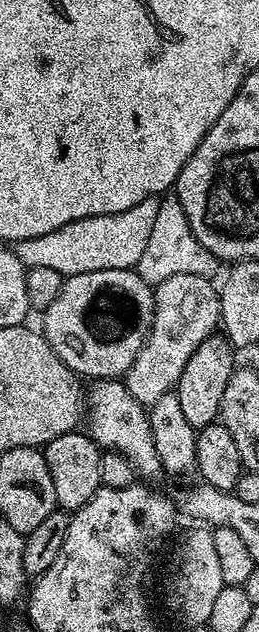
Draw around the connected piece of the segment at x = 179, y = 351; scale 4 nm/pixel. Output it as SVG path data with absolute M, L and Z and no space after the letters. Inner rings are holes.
M176 275L154 286L154 316L148 338L138 352L134 364L122 381L130 396L150 408L161 396L173 393L176 382L186 368L186 360L194 356L194 348L202 340L213 337L220 326L220 296L217 287L198 275Z

